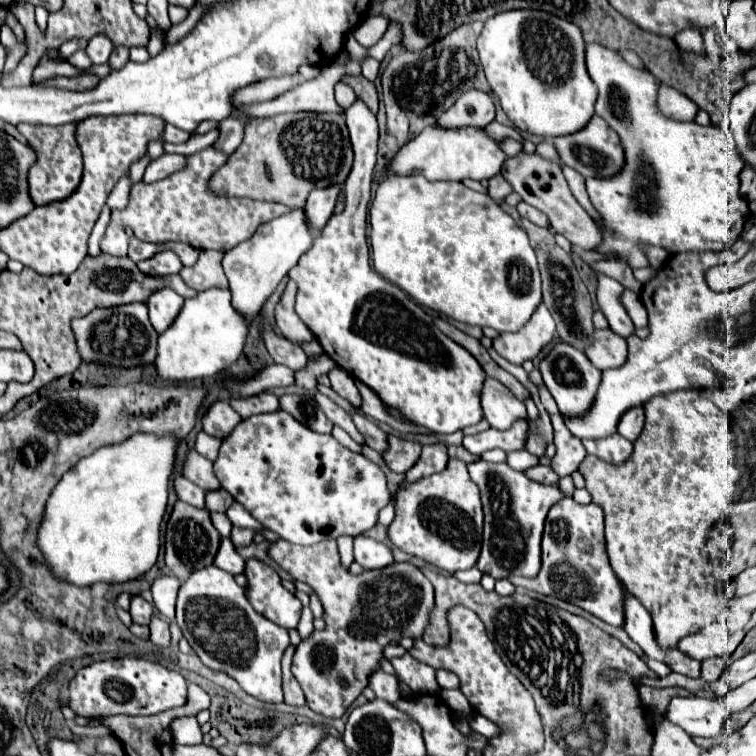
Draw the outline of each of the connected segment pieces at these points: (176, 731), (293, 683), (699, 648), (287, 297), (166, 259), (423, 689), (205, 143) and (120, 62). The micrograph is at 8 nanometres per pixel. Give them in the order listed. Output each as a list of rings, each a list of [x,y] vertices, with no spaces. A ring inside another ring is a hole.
[[[181,716],[173,720],[171,734],[177,744],[201,744],[203,734],[195,716]]]
[[[293,644],[285,650],[283,654],[283,690],[285,690],[285,702],[287,704],[305,704],[305,694],[301,692],[301,686],[297,684],[297,680],[293,680],[293,674],[291,674],[291,658],[293,658]]]
[[[717,626],[715,628],[715,632],[695,632],[695,634],[689,634],[689,636],[685,636],[679,644],[677,644],[677,648],[681,650],[681,652],[685,652],[687,656],[693,656],[695,660],[705,660],[705,658],[713,658],[713,656],[731,656],[733,654],[733,650],[737,648],[737,644],[739,644],[739,640],[735,638],[735,634],[729,634],[729,636],[733,636],[733,638],[727,638],[727,640],[721,640],[723,636],[727,636],[727,634],[723,634],[723,630],[725,628],[721,628],[721,632],[719,632],[719,628],[721,626]]]
[[[289,282],[279,304],[275,306],[275,326],[281,330],[283,338],[287,338],[293,344],[301,345],[303,342],[309,342],[313,339],[313,333],[307,328],[299,316],[293,310],[295,304],[295,292],[297,286],[295,282]]]
[[[165,250],[165,252],[155,254],[149,260],[141,260],[137,266],[141,272],[149,276],[167,276],[167,274],[179,274],[183,268],[183,262],[175,252]]]
[[[409,654],[391,660],[395,674],[401,682],[409,684],[415,694],[437,694],[439,686],[435,684],[435,670],[423,662],[417,662]]]
[[[211,130],[211,132],[201,134],[201,136],[191,134],[191,138],[189,138],[187,142],[183,142],[183,144],[163,144],[163,148],[165,148],[165,152],[169,152],[169,154],[191,156],[191,154],[195,154],[195,152],[199,152],[199,150],[209,148],[209,146],[217,140],[217,134],[219,134],[219,130]]]
[[[115,48],[109,58],[109,64],[113,66],[113,70],[123,68],[127,62],[129,62],[129,48]]]

